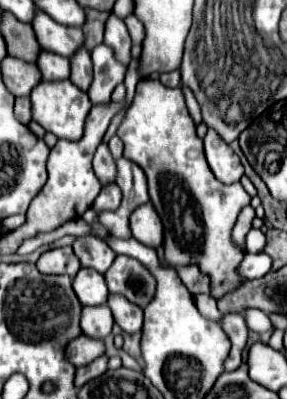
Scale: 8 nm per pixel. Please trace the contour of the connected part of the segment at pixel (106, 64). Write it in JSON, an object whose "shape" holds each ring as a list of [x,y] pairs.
{"shape":[[[107,44],[95,46],[91,52],[93,58],[93,84],[89,88],[89,98],[93,104],[105,104],[111,100],[111,92],[115,90],[117,84],[123,82],[125,78],[125,64],[117,60],[115,50],[109,48]]]}

